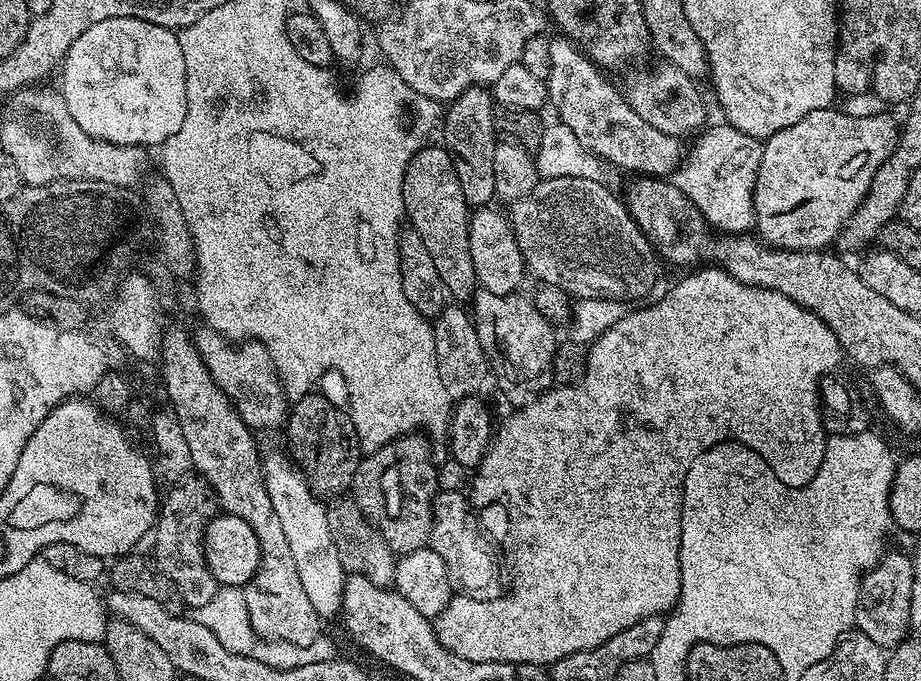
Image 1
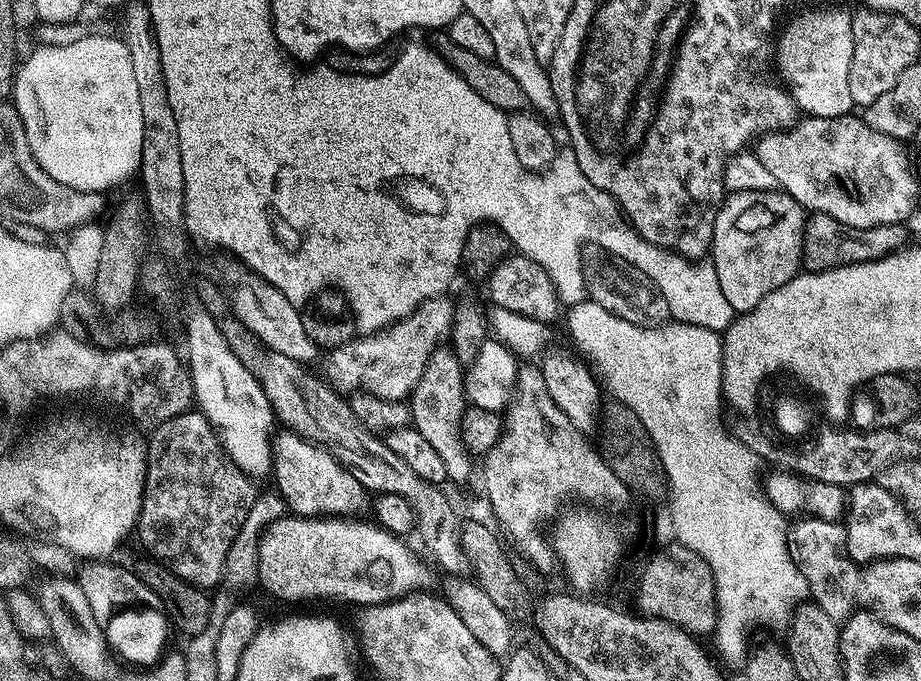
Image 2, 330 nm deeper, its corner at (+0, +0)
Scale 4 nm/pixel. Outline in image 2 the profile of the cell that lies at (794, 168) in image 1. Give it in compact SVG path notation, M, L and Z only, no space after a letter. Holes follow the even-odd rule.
M783 190L771 194L733 192L725 199L714 222L710 262L718 274L718 286L722 286L722 295L726 297L726 302L730 302L733 313L754 310L754 306L758 306L758 302L762 302L770 290L778 290L778 286L790 282L798 275L802 268L805 219L804 207Z

